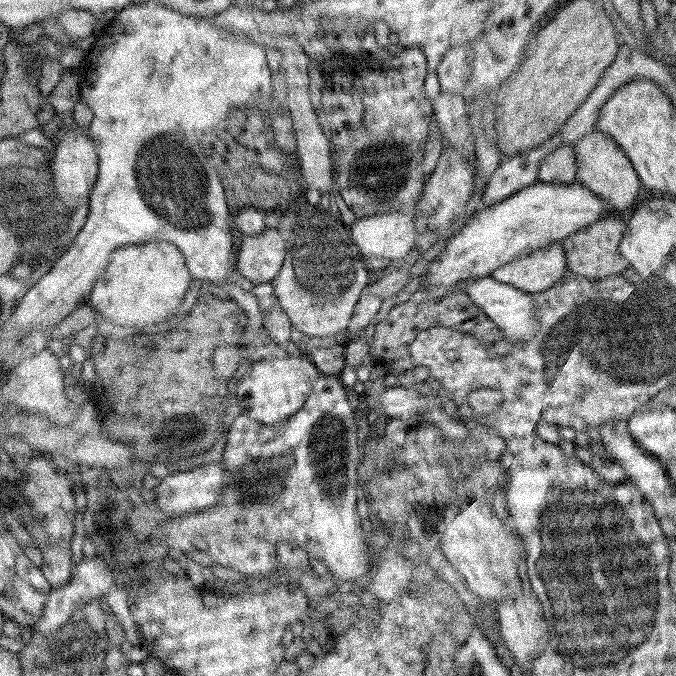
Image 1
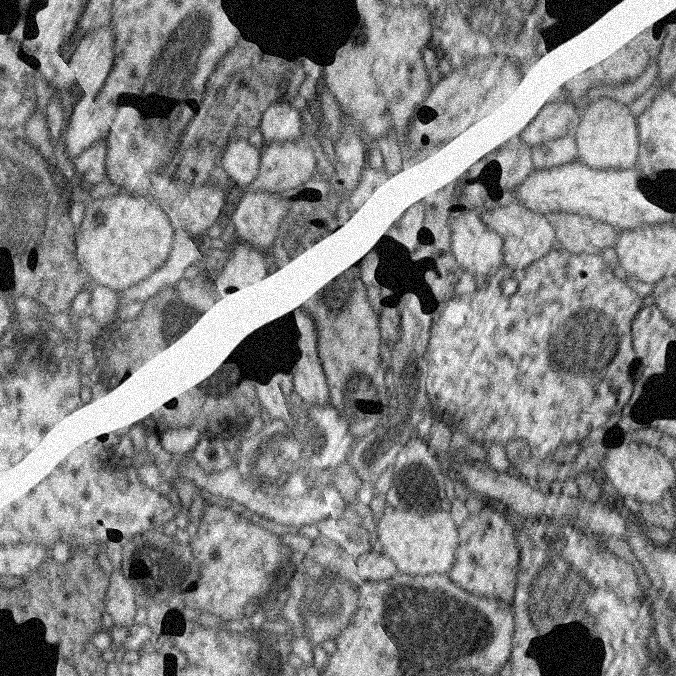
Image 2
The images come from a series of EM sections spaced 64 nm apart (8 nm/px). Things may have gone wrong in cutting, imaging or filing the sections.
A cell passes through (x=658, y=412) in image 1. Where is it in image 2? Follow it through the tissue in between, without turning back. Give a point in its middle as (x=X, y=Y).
(x=644, y=472)

